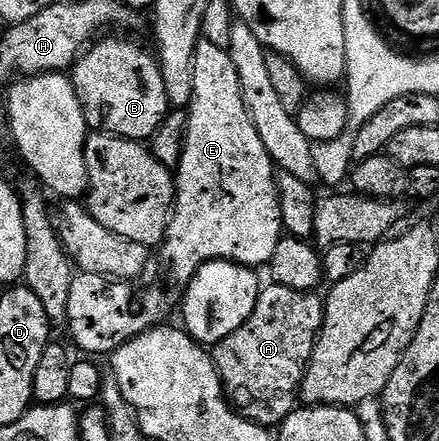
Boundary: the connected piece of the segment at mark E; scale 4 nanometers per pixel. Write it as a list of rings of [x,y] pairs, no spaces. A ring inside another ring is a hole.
[[[202,39],[197,43],[193,55],[193,95],[185,112],[187,130],[183,137],[177,172],[173,177],[173,212],[167,222],[167,233],[158,250],[159,261],[163,264],[163,285],[149,290],[143,298],[118,297],[117,294],[110,293],[105,286],[99,285],[103,283],[96,274],[79,273],[72,276],[65,328],[74,343],[87,353],[108,356],[137,334],[162,326],[166,322],[163,320],[170,315],[171,308],[180,304],[184,290],[193,279],[194,273],[206,261],[223,260],[250,267],[266,266],[279,238],[284,236],[283,212],[279,209],[277,169],[251,126],[241,95],[241,83],[233,67],[233,59],[227,50]]]

